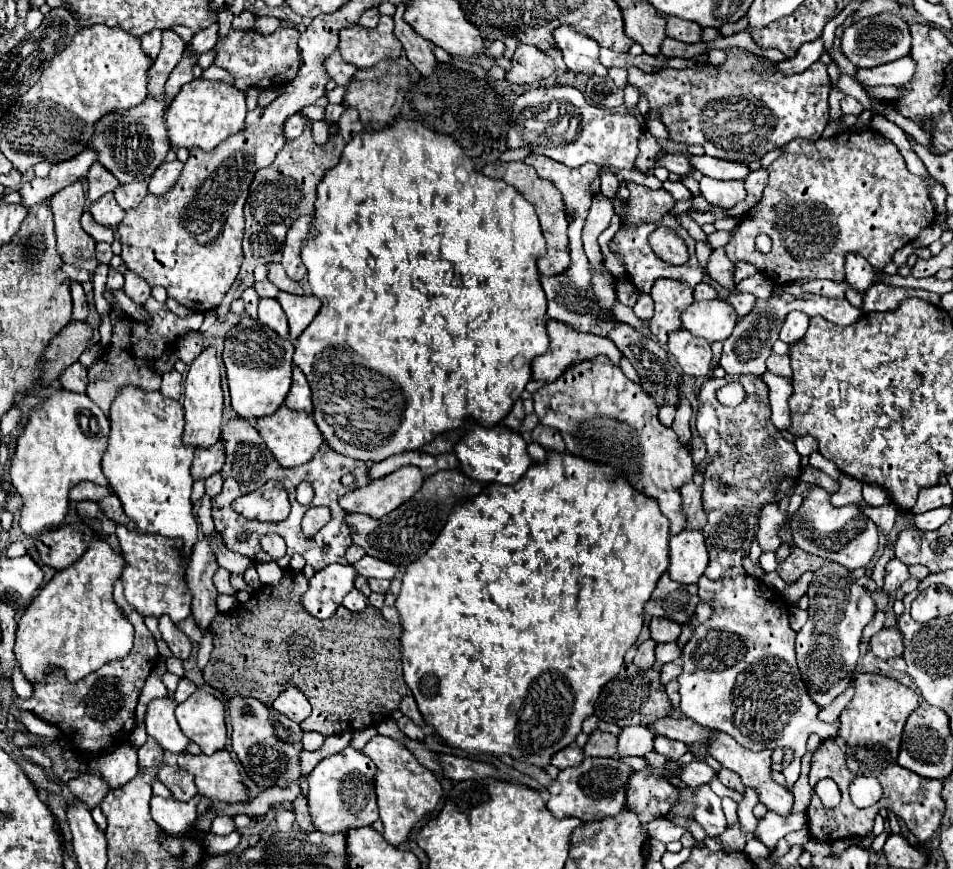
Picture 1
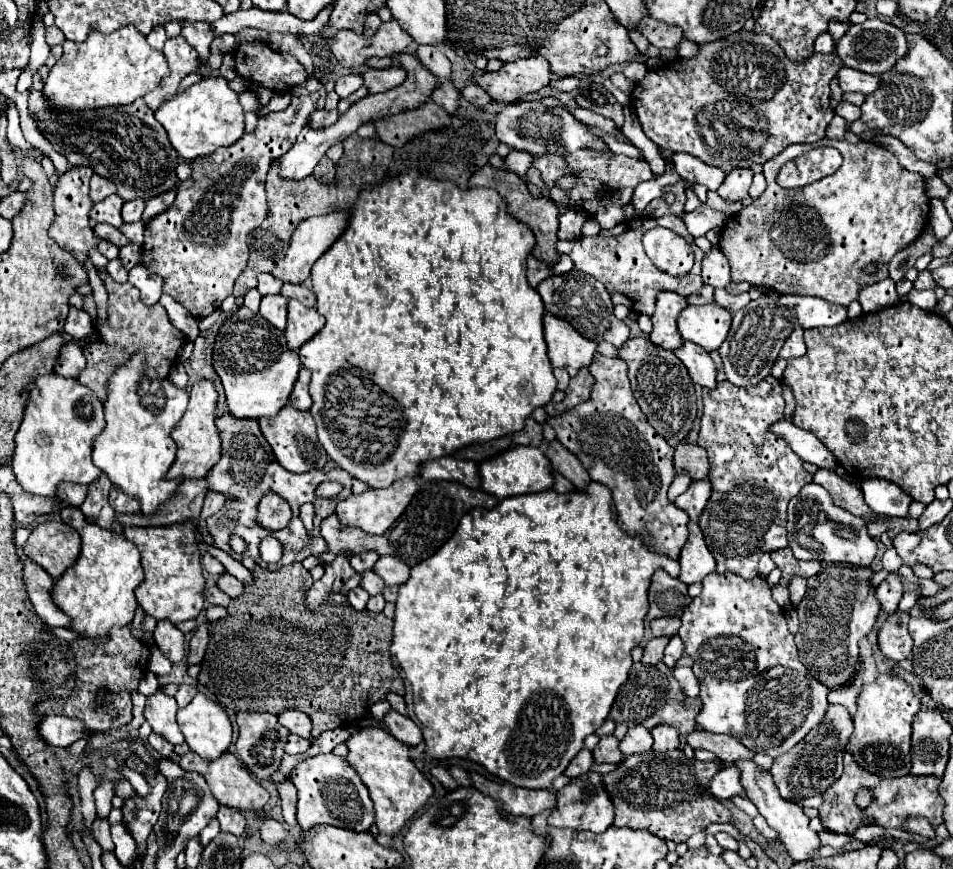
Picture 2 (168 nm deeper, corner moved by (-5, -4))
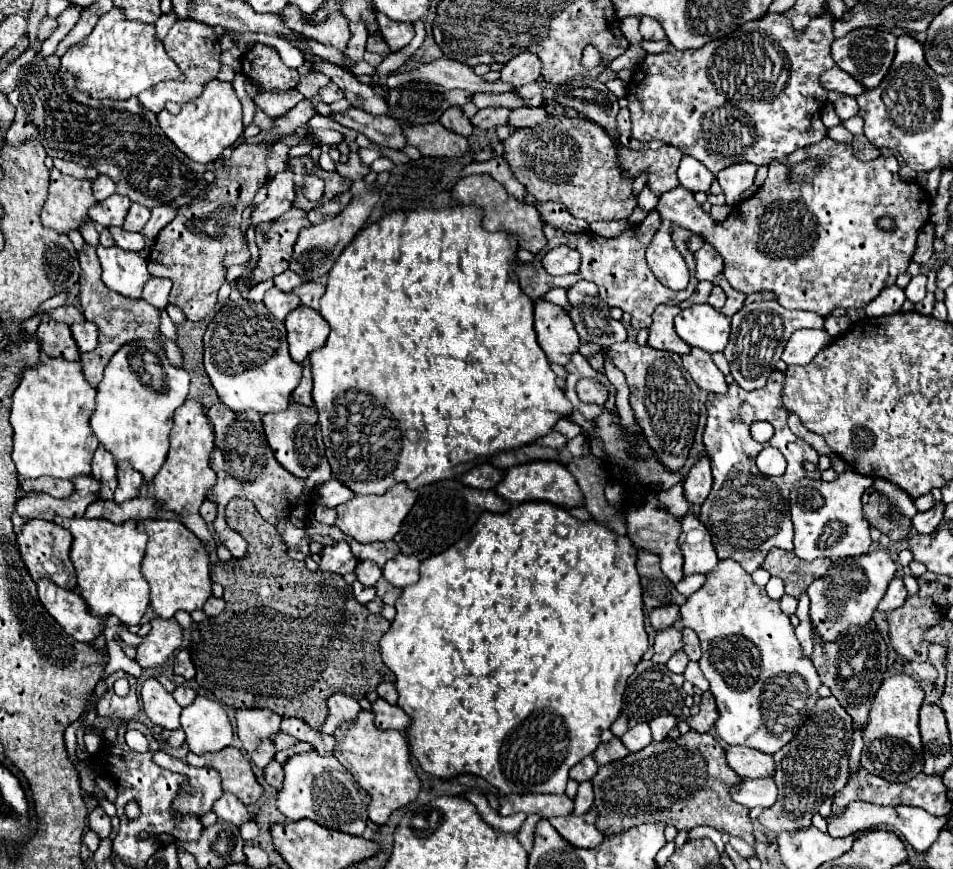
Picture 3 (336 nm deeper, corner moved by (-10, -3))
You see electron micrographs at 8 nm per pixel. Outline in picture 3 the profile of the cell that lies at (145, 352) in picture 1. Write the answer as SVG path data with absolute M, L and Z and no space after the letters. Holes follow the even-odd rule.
M84 246L82 252L78 252L80 258L80 266L82 266L82 274L80 274L80 300L82 300L82 308L84 308L84 316L86 320L98 324L98 346L88 352L82 354L82 372L84 378L88 380L88 384L92 388L96 388L100 384L100 378L104 374L104 368L108 366L112 354L116 354L116 350L120 350L124 344L132 342L132 340L154 340L162 350L162 342L160 342L160 310L156 310L154 306L150 306L148 302L144 302L144 298L124 298L122 294L116 294L114 290L108 290L108 286L104 286L104 282L100 280L100 260L96 258L96 250L92 246Z

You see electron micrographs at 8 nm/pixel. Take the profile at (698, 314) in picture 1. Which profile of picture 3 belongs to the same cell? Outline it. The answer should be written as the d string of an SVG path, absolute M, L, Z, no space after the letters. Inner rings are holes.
M694 304L674 318L678 336L694 348L722 352L728 344L730 318L710 304Z

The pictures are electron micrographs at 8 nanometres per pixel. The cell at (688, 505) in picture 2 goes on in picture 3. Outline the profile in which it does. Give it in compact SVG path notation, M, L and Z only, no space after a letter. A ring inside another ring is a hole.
M702 458L698 464L694 464L686 476L684 482L684 496L690 504L702 506L708 492L712 488L712 472L710 472L710 460Z

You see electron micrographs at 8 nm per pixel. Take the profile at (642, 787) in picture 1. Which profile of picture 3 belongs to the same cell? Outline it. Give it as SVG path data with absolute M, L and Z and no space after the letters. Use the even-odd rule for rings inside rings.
M690 730L688 734L682 734L678 740L666 738L664 742L652 742L640 752L628 754L620 762L610 762L598 768L596 776L592 778L596 796L594 802L600 812L596 828L604 836L612 836L632 826L650 822L664 822L666 826L674 826L676 830L692 830L694 826L712 826L716 830L736 834L756 848L756 836L752 832L754 826L748 816L748 808L732 802L728 794L730 786L738 784L740 780L742 778L728 766L722 744L710 734L698 734L696 730Z

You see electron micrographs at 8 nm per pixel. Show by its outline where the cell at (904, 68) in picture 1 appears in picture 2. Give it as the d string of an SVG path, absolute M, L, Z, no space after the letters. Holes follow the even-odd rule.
M841 67L837 73L837 79L843 91L855 91L863 95L869 95L871 91L875 91L875 87L879 87L877 75L863 75L861 71L855 71L849 67Z

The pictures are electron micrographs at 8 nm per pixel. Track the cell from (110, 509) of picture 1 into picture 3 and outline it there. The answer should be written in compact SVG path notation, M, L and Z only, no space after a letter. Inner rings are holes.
M122 462L118 466L118 488L116 488L114 500L124 502L124 500L136 498L142 484L144 484L142 474L138 470L134 470L128 462Z

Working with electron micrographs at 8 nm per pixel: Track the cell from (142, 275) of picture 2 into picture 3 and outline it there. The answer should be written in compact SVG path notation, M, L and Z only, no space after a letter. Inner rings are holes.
M150 276L148 282L144 284L142 298L144 298L146 302L150 302L154 308L166 308L170 288L172 288L172 282L170 282L168 278L156 278L156 276Z

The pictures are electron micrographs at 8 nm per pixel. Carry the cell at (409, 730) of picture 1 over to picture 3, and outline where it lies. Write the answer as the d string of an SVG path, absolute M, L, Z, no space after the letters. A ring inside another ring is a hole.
M378 698L372 704L372 712L376 716L376 726L380 730L400 730L406 734L408 726L412 724L412 720L408 720L408 714L400 706L392 706L382 698Z

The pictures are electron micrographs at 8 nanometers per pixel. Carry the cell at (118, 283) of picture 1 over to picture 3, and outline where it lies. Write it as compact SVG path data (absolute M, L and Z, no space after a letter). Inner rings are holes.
M98 246L96 254L102 264L102 280L110 290L130 298L140 298L144 282L150 278L146 260L136 252L120 250L118 246Z

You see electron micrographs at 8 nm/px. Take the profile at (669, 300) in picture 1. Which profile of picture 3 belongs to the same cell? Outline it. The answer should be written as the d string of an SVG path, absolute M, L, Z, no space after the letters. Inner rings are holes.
M660 304L654 310L650 336L648 336L648 344L652 348L676 352L676 354L690 352L690 346L674 330L674 316L680 314L680 310L682 310L680 306L668 306L668 304Z

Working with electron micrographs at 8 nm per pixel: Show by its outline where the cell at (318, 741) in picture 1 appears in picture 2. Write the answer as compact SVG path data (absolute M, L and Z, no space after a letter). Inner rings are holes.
M289 735L289 741L285 745L285 753L289 753L289 755L305 753L309 749L309 745L311 745L309 739L303 739L303 737L297 737L297 735Z

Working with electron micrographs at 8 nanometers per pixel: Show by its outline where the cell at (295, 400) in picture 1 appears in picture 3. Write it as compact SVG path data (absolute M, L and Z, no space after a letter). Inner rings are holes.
M310 364L304 366L302 380L296 386L296 390L292 392L292 400L300 402L300 404L312 404L312 372L310 372Z

